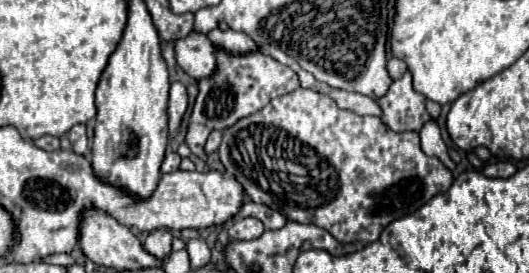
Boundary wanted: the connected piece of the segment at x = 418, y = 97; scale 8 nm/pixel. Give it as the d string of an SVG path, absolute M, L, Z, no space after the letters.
M406 73L402 79L396 79L388 93L378 99L384 115L382 121L396 133L402 131L420 131L430 115L426 111L426 97L412 87L412 75Z

